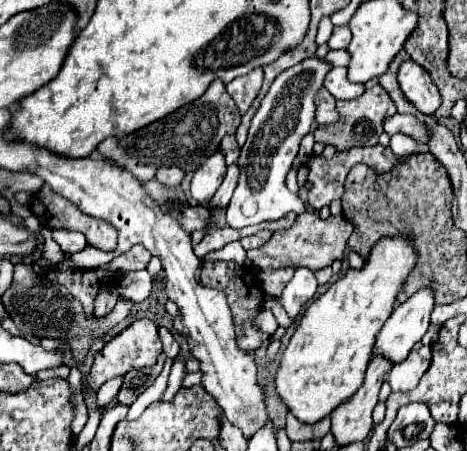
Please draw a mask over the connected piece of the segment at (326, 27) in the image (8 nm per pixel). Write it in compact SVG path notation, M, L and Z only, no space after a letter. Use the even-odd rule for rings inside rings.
M323 17L319 23L317 36L316 36L316 44L320 46L328 41L328 39L332 35L332 31L334 29L334 25L332 25L329 17Z

